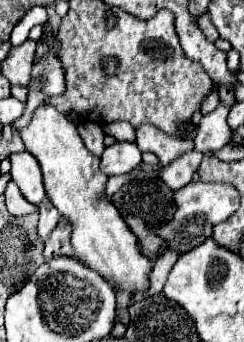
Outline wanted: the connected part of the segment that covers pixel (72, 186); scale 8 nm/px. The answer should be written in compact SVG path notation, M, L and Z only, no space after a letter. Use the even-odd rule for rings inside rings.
M40 103L20 135L28 153L32 153L42 167L44 187L50 201L72 225L72 247L76 251L76 259L92 267L120 291L136 293L148 289L152 263L148 257L138 253L138 241L134 241L134 235L126 229L118 209L114 209L110 199L102 197L108 175L100 171L100 159L84 147L76 123L72 123L54 105Z

